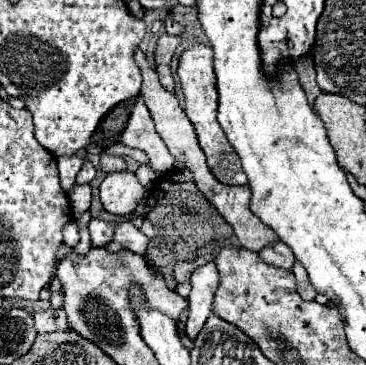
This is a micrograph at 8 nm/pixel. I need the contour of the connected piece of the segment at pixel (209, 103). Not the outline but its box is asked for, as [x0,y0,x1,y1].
[177,44,247,186]

